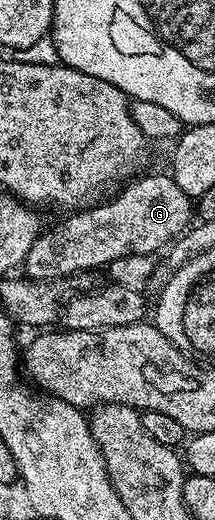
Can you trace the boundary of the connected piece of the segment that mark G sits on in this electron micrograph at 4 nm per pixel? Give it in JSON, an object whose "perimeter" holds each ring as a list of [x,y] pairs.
{"perimeter":[[[151,173],[148,177],[136,176],[124,184],[127,186],[124,187],[123,193],[117,194],[112,201],[107,201],[104,205],[95,203],[90,207],[84,207],[64,216],[67,218],[57,222],[52,229],[44,228],[33,247],[29,247],[29,255],[25,262],[26,276],[33,281],[54,283],[65,277],[74,277],[76,273],[99,271],[102,265],[103,268],[110,267],[114,261],[128,255],[155,255],[158,254],[158,249],[166,250],[171,242],[176,237],[183,236],[192,224],[193,201],[185,195],[185,191],[181,191],[181,187],[177,187],[174,177],[163,173]]]}

